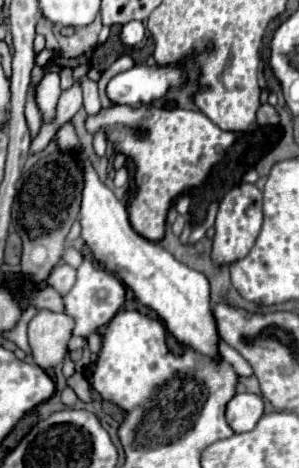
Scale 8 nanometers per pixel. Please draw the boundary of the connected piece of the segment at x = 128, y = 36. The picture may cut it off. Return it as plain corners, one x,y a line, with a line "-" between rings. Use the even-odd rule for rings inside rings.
128,22
128,24
124,24
124,28
122,28
122,42
126,44
126,46
136,46
136,44
140,44
142,40
144,40
144,36
146,36
146,28
144,28
144,24
142,22

